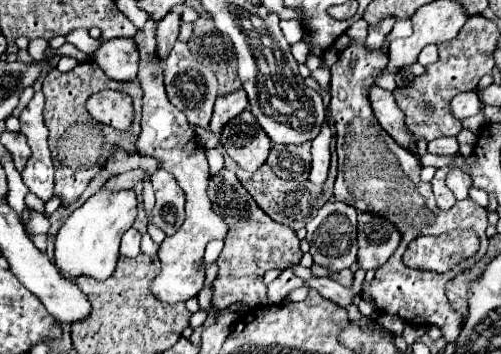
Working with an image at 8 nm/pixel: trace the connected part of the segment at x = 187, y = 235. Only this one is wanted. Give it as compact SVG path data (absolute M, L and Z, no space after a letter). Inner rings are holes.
M149 19L145 23L143 31L137 31L137 35L133 37L139 53L141 53L141 63L139 63L139 81L141 81L141 89L143 89L143 119L141 119L141 137L137 143L137 151L141 155L151 155L155 159L159 159L159 167L169 171L175 181L179 183L179 187L185 191L187 195L187 203L185 203L185 223L181 225L181 229L171 235L165 237L165 241L159 245L159 261L161 261L161 271L159 275L153 279L151 283L151 295L163 303L179 303L179 301L187 301L191 297L197 297L201 287L203 287L203 253L205 253L205 245L211 239L223 239L227 235L227 223L213 213L211 207L211 199L207 195L207 181L209 181L209 165L207 165L207 157L205 157L205 149L197 143L193 129L189 127L185 115L181 115L181 111L177 111L177 107L173 107L165 95L165 87L163 87L163 61L157 59L157 55L153 55L155 49L155 25L153 19Z

